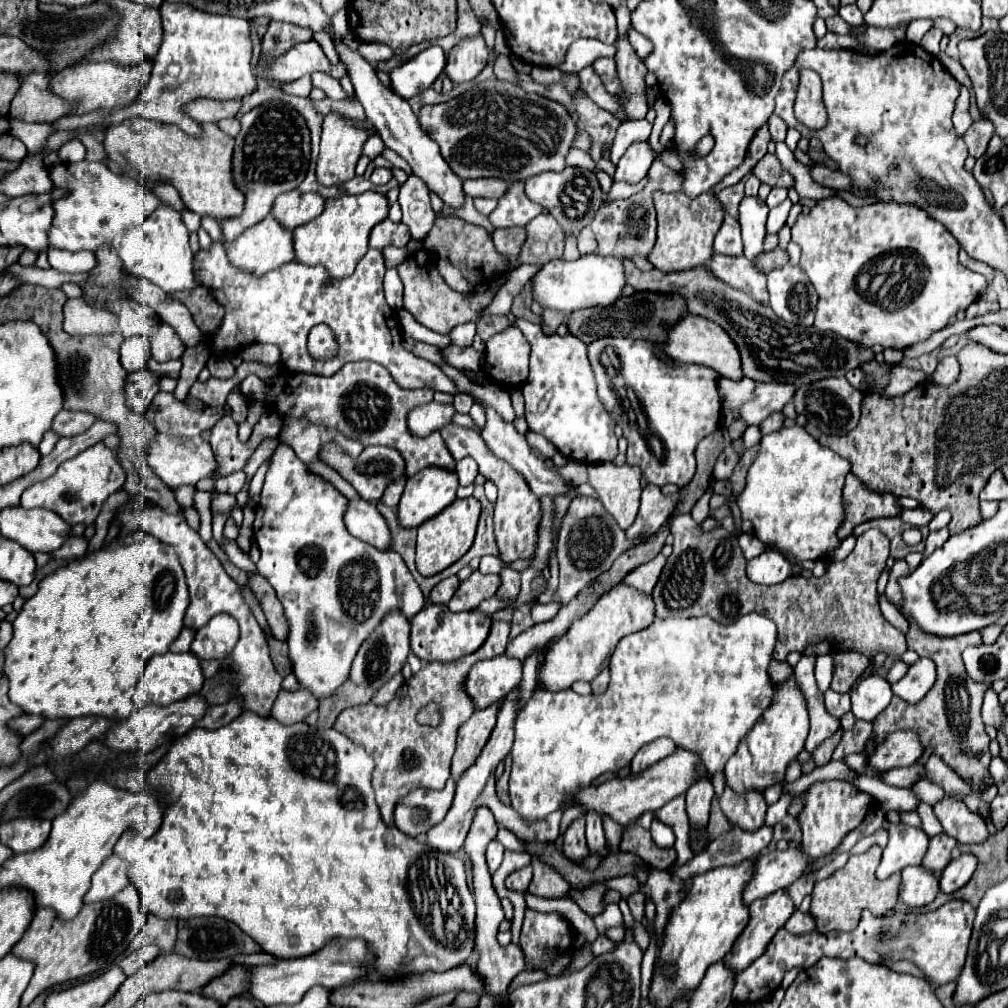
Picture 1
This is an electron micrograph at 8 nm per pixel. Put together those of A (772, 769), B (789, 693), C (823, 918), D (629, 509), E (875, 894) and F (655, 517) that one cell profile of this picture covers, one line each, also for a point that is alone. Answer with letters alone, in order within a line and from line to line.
A B
C E
D
F

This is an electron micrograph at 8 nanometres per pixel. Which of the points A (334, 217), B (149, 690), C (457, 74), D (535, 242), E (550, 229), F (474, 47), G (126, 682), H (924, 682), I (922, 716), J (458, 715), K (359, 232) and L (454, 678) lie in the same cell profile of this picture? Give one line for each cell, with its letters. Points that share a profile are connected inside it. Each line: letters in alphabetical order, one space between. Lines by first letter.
A K
B
C F
D E
G
H
I
J L

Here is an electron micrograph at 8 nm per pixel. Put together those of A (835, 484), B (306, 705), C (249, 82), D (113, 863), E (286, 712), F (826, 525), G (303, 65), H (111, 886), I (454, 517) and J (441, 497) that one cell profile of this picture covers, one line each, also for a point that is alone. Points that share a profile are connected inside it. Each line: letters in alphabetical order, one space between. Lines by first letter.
A F
B E
C
D H
G
I
J

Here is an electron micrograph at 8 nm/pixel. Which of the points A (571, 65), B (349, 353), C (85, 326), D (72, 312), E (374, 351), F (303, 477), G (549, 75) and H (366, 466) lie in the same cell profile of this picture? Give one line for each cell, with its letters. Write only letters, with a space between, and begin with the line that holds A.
A
B E
C D
F
G
H

